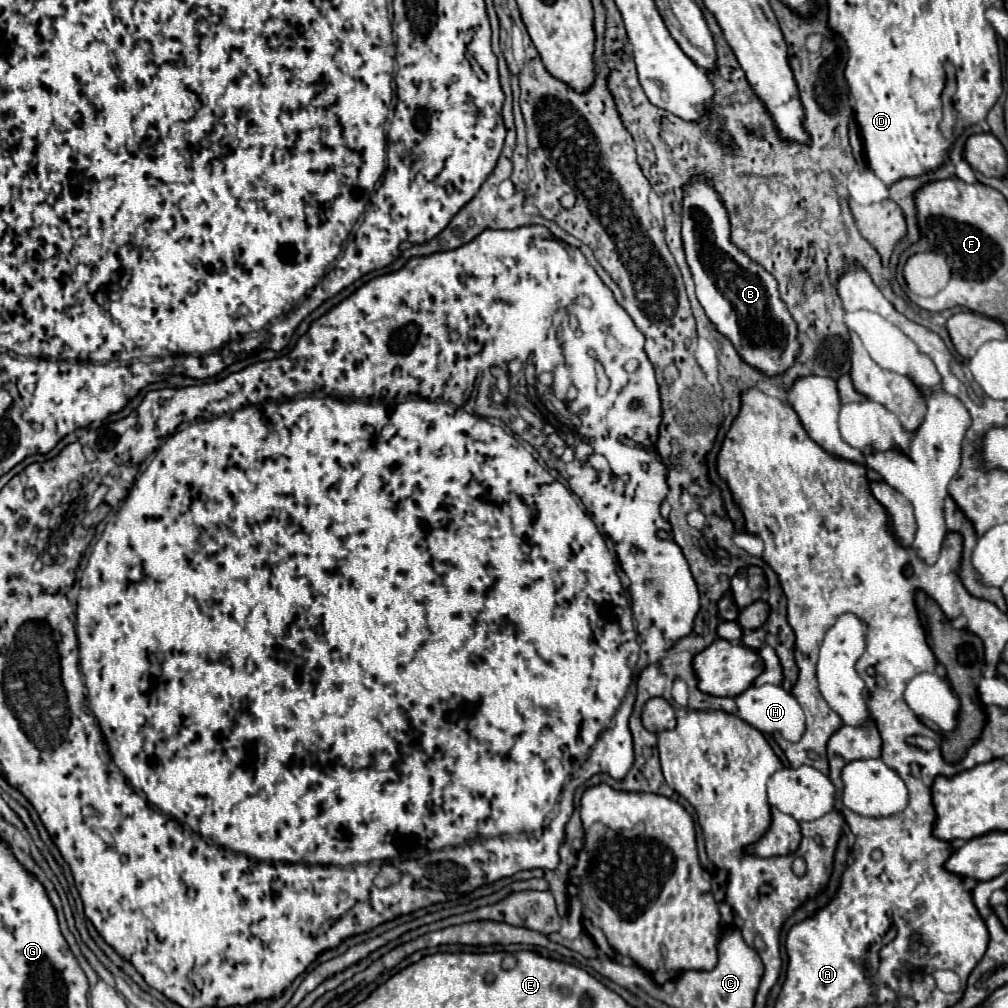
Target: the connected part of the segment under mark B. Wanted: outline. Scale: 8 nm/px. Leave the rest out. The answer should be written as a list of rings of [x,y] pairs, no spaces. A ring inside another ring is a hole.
[[[692,175],[682,191],[684,191],[684,197],[682,197],[680,237],[682,237],[686,261],[688,261],[694,285],[696,285],[696,297],[706,317],[732,343],[738,357],[752,369],[764,373],[766,377],[776,377],[788,371],[800,355],[800,341],[798,341],[798,323],[794,321],[786,303],[780,297],[778,281],[760,263],[750,259],[740,247],[736,247],[730,241],[728,211],[724,207],[722,197],[718,195],[718,191],[712,187],[712,183],[706,177]]]

